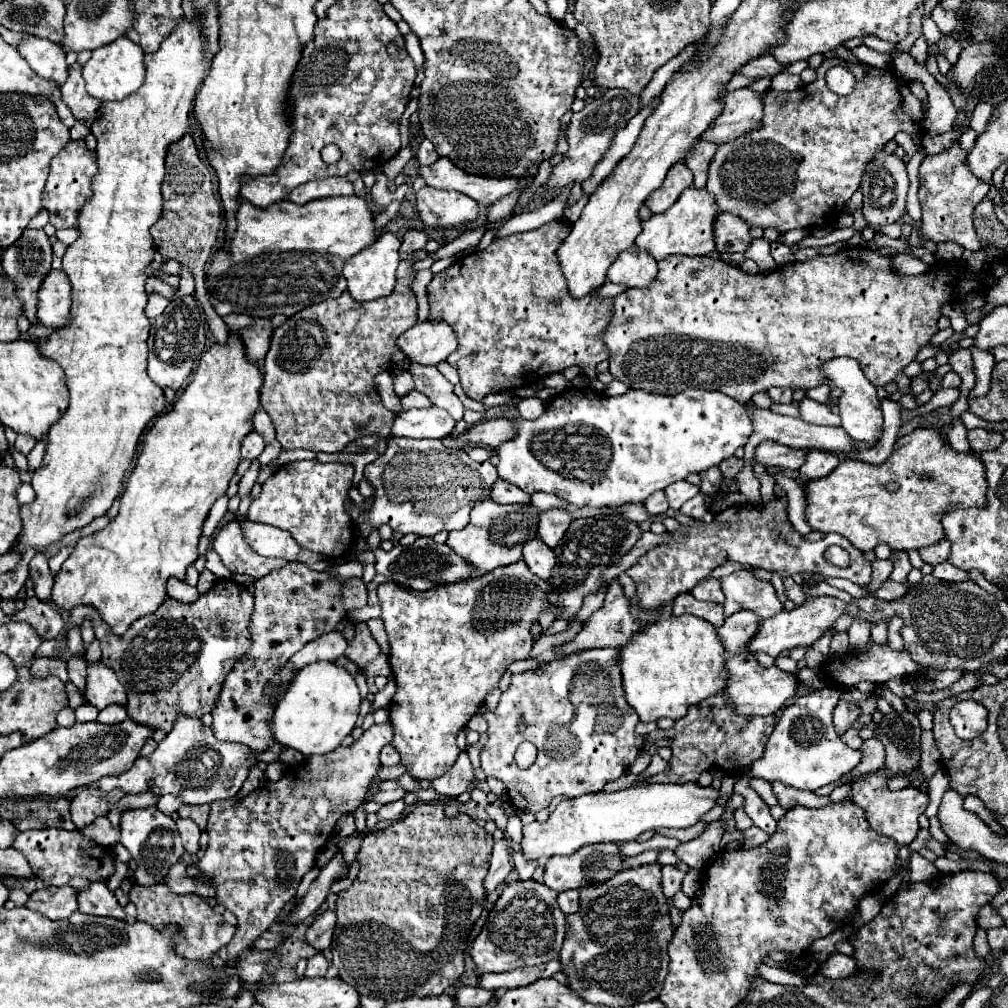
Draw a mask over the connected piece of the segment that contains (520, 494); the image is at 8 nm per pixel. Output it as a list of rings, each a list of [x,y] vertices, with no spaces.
[[[498,479],[494,483],[490,499],[496,501],[496,503],[518,503],[518,505],[530,503],[530,495],[528,493],[524,493],[522,489],[516,489],[516,485],[512,485],[512,483],[504,481],[504,479]]]

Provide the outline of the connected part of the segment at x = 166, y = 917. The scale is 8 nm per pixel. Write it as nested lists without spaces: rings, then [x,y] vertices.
[[[134,885],[130,891],[130,901],[138,909],[138,921],[150,923],[156,929],[164,929],[168,923],[176,923],[182,927],[182,933],[174,937],[176,953],[188,959],[210,961],[214,953],[218,953],[224,945],[228,945],[236,933],[236,927],[228,925],[218,913],[210,909],[210,905],[198,895],[176,895],[166,885]]]

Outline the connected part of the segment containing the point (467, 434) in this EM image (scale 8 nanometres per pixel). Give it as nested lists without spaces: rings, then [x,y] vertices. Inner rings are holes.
[[[498,417],[498,419],[476,423],[472,429],[464,431],[458,441],[454,441],[450,437],[444,437],[442,441],[444,441],[446,447],[452,447],[452,449],[464,447],[466,443],[474,443],[474,445],[482,445],[482,447],[492,447],[494,449],[494,447],[502,445],[504,441],[510,441],[512,437],[516,437],[514,421],[510,421],[506,417]]]

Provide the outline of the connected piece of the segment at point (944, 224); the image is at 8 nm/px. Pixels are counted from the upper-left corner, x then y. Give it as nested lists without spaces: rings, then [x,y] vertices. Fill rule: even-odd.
[[[954,141],[948,149],[936,155],[928,155],[920,165],[920,189],[918,199],[922,207],[922,225],[918,229],[918,235],[940,243],[940,241],[954,241],[962,245],[968,251],[978,251],[980,243],[972,225],[972,209],[986,197],[990,185],[980,181],[966,163],[968,151],[960,147],[958,141]]]

